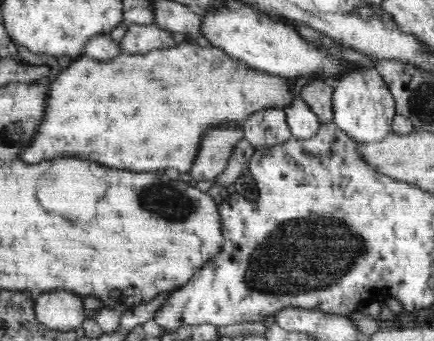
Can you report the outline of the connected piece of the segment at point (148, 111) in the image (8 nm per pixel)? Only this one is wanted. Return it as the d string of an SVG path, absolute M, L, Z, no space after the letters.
M188 41L178 44L178 50L166 50L166 54L150 54L150 58L118 58L118 56L115 56L107 61L98 61L88 57L86 54L82 54L79 58L71 61L67 68L60 69L51 80L50 86L45 91L45 105L43 106L43 114L39 124L35 127L34 135L32 135L32 140L28 142L28 146L20 148L18 160L34 165L42 161L53 160L54 158L73 157L84 161L97 162L97 164L106 166L108 169L156 173L158 170L173 168L180 171L180 173L190 173L192 160L194 160L196 152L198 152L198 143L200 143L198 130L202 130L202 126L206 126L206 122L214 122L212 124L214 126L216 123L223 123L224 121L240 121L244 125L247 116L254 111L270 106L283 109L296 96L290 91L290 84L294 84L294 80L264 73L238 59L230 57L223 49L202 47Z

